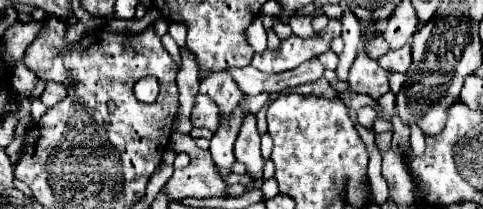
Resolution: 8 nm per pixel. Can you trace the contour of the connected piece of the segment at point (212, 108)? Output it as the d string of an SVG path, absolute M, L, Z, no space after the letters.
M196 94L192 108L194 126L204 126L214 132L218 128L218 107L206 94Z

